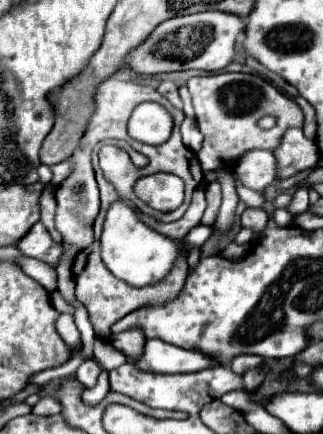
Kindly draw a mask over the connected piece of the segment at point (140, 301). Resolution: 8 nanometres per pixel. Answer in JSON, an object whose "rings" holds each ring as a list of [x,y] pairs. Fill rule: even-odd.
{"rings":[[[95,166],[95,172],[97,172],[97,184],[101,200],[100,211],[93,224],[95,240],[93,240],[93,244],[89,244],[85,250],[81,250],[81,252],[75,256],[75,264],[73,264],[71,272],[73,272],[73,276],[75,276],[75,298],[87,308],[89,320],[91,320],[91,324],[93,324],[93,328],[95,328],[95,334],[97,334],[99,338],[107,338],[107,336],[111,334],[111,324],[115,324],[115,322],[117,322],[119,318],[123,318],[125,314],[129,314],[129,312],[133,312],[133,310],[137,310],[137,308],[161,306],[161,304],[167,304],[169,300],[175,300],[184,286],[188,274],[188,263],[185,256],[179,256],[171,272],[165,277],[165,282],[159,282],[157,286],[133,288],[133,286],[121,282],[119,278],[115,278],[103,264],[100,256],[99,241],[107,208],[120,198],[113,184],[105,180],[105,176],[103,176],[103,172],[101,172],[99,166]]]}

